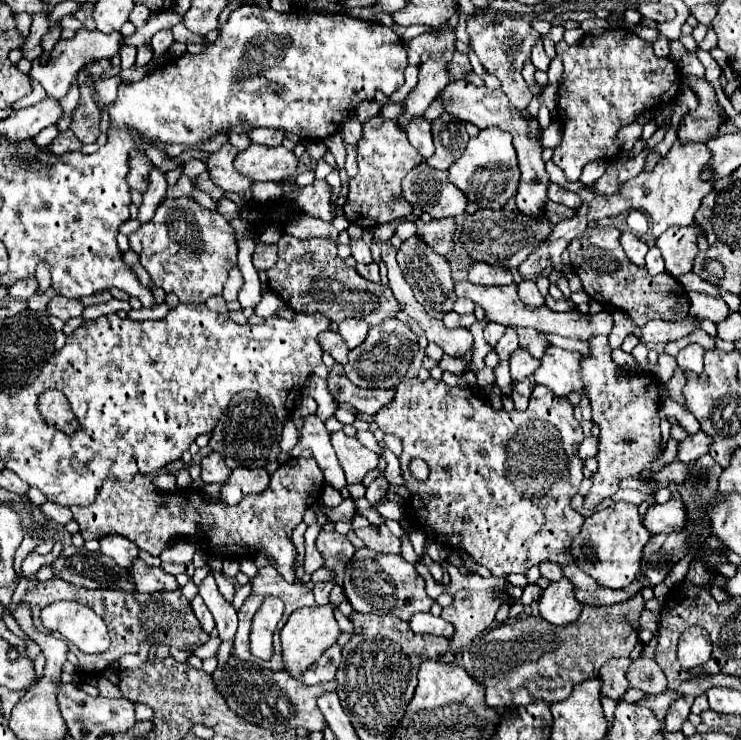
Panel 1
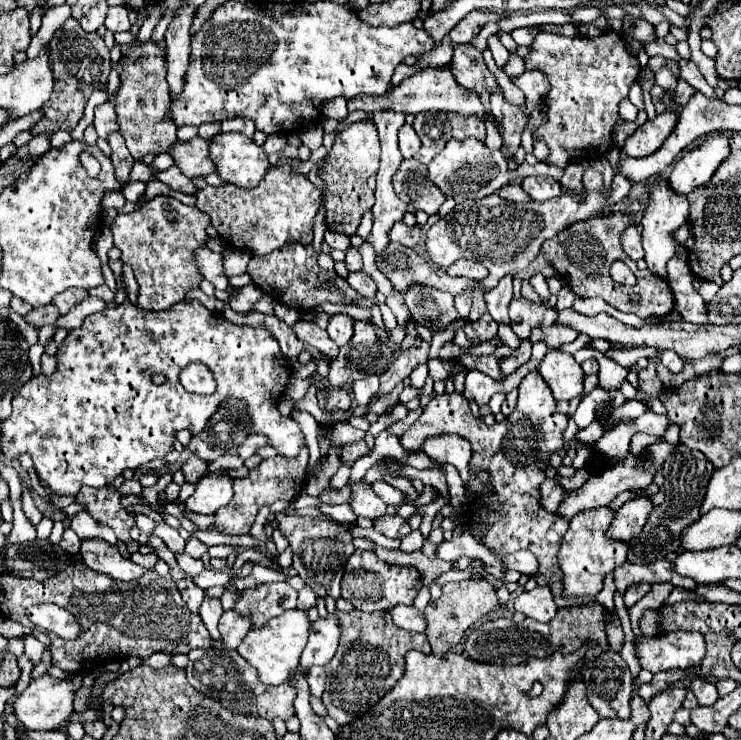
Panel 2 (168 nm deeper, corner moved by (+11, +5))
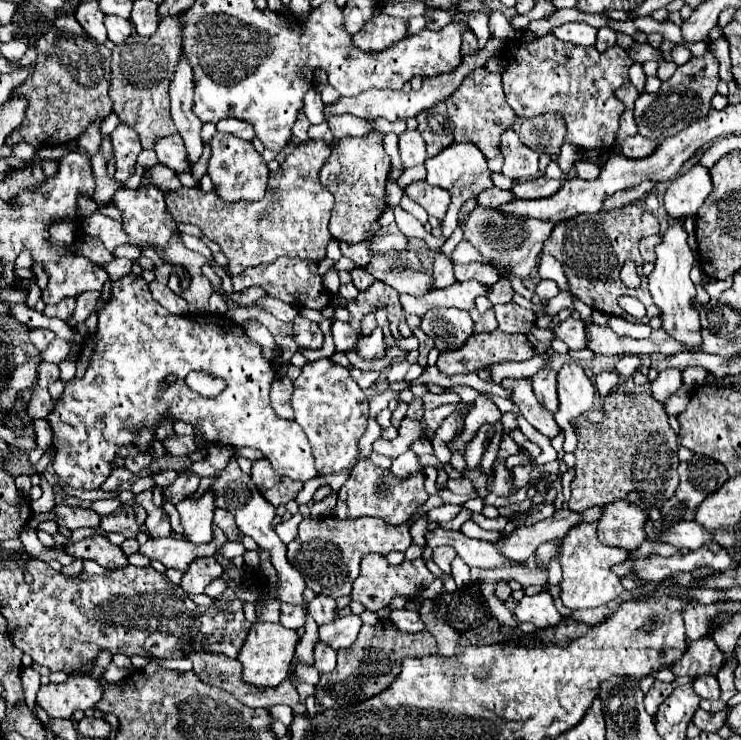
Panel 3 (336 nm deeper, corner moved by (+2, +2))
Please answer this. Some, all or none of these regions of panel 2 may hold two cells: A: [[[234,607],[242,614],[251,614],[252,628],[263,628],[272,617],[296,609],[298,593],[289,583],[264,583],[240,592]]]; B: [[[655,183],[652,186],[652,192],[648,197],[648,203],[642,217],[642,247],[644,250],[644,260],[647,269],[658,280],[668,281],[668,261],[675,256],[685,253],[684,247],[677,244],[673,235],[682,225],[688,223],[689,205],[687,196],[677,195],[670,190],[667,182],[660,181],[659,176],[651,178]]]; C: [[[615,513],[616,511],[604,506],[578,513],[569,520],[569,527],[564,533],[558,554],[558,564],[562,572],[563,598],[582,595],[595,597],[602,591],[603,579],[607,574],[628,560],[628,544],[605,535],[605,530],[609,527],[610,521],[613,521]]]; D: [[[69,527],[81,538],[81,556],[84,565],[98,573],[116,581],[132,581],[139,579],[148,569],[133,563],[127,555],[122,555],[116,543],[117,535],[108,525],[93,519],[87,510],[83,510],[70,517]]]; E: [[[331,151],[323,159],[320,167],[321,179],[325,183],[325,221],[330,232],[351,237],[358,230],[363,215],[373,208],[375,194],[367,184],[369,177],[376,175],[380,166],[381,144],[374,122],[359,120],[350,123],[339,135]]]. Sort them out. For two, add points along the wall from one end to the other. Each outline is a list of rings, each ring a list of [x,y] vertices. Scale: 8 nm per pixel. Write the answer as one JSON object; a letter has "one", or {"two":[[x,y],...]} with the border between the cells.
{"A":"one","B":"one","C":"one","D":{"two":[[81,539],[97,536],[115,545]]},"E":"one"}

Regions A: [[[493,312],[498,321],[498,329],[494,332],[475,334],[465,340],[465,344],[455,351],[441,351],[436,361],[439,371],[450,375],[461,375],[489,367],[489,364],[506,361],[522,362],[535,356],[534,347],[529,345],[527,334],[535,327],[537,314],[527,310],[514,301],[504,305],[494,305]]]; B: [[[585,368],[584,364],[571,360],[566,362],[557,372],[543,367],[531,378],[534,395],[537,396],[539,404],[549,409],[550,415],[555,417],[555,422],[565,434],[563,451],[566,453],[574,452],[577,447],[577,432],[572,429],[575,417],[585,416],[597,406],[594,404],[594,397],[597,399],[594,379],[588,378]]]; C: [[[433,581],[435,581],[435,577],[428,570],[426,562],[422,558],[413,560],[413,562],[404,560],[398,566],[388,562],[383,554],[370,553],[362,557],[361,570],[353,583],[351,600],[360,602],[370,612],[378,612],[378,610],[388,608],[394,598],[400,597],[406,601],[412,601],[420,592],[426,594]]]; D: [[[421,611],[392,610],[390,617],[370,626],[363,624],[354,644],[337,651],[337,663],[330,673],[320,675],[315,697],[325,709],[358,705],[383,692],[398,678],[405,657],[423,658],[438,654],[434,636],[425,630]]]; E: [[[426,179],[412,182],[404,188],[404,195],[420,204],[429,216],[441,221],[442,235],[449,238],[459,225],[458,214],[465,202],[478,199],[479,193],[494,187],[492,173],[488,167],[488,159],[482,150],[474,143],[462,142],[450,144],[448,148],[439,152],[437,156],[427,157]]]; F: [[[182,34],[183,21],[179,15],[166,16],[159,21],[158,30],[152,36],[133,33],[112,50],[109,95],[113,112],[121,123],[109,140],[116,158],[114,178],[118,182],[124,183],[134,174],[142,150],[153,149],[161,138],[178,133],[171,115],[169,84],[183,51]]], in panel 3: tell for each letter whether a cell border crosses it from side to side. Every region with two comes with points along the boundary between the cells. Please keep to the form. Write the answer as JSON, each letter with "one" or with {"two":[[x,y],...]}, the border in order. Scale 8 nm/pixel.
{"A":{"two":[[498,330],[508,333],[523,333],[525,335]]},"B":{"two":[[557,372],[556,390],[558,406],[554,415]]},"C":"one","D":{"two":[[389,618],[403,631],[416,632],[422,631],[424,628]]},"E":{"two":[[424,181],[431,185],[442,187],[450,195],[450,202],[441,221]]},"F":{"two":[[120,123],[125,123],[135,132],[143,149]]}}

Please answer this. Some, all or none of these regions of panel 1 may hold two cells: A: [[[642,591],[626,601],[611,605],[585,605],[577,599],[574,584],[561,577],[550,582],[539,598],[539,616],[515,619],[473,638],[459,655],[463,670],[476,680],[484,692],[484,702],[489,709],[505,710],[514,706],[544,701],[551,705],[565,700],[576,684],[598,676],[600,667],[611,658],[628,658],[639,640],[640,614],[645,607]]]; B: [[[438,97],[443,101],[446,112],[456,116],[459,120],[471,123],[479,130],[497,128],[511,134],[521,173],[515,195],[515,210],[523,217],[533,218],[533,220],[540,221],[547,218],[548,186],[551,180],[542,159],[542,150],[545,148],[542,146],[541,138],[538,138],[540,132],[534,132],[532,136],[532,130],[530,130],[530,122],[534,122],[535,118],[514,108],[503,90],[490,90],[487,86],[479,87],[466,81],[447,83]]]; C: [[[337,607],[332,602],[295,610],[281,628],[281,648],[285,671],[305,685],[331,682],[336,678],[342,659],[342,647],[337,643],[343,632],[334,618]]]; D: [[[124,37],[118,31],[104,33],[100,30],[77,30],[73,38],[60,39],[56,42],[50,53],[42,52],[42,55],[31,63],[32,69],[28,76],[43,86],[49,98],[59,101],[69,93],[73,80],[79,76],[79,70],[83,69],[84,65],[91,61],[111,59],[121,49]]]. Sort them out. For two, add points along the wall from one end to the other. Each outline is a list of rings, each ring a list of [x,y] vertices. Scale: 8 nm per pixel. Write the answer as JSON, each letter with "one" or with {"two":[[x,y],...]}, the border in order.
{"A":{"two":[[584,604],[574,621],[562,625],[556,625],[541,615],[539,616]]},"B":"one","C":{"two":[[336,644],[330,645],[299,678]]},"D":"one"}

